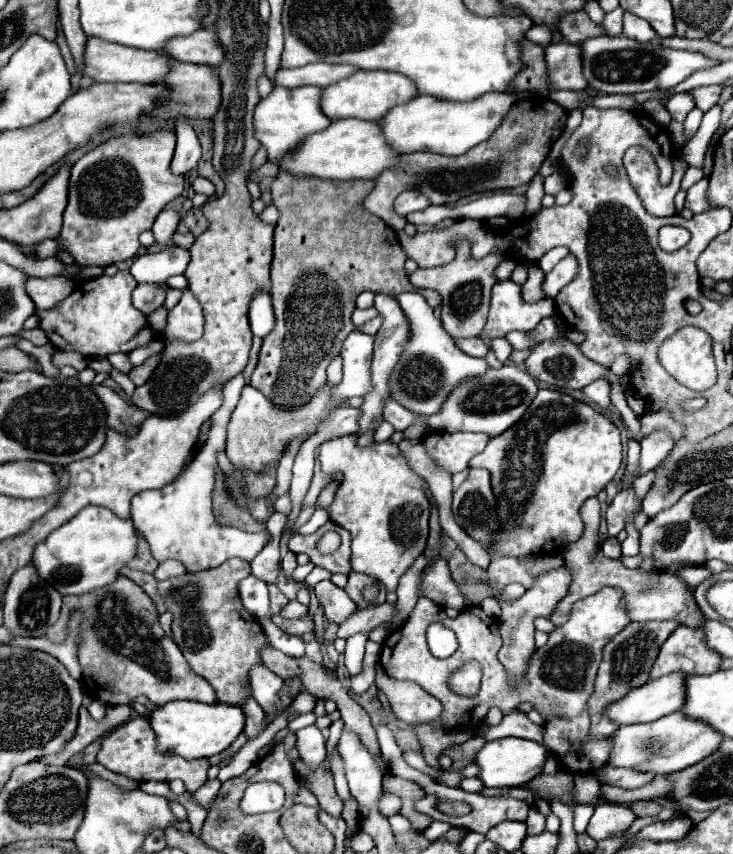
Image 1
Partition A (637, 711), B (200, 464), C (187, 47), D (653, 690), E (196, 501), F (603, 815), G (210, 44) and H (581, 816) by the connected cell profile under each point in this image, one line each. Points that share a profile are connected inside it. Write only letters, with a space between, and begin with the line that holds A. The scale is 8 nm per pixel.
A D
B E
C G
F
H

